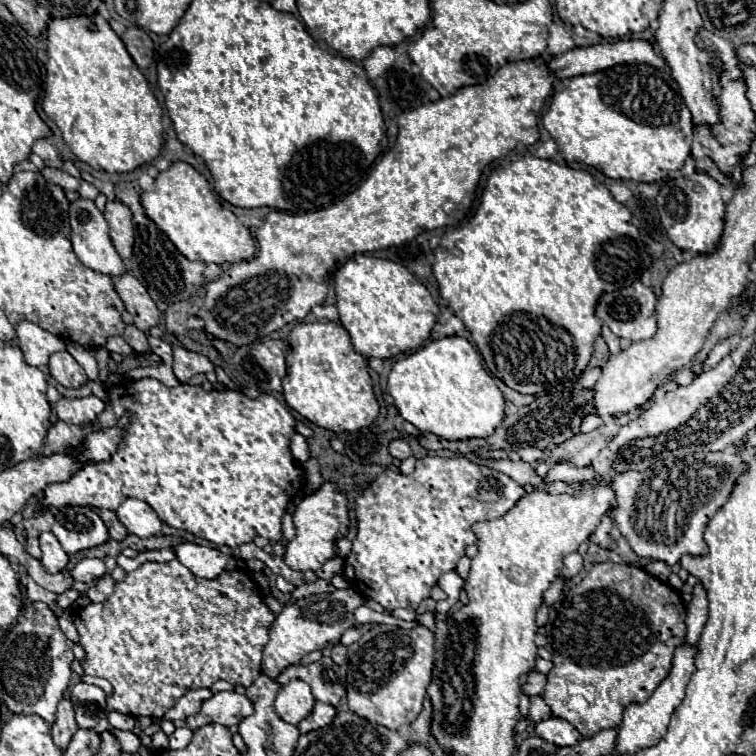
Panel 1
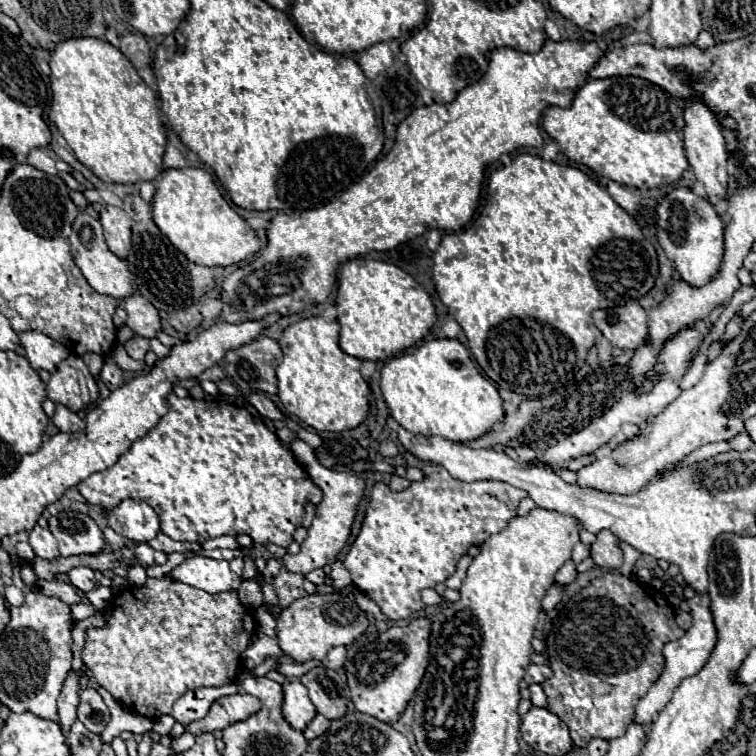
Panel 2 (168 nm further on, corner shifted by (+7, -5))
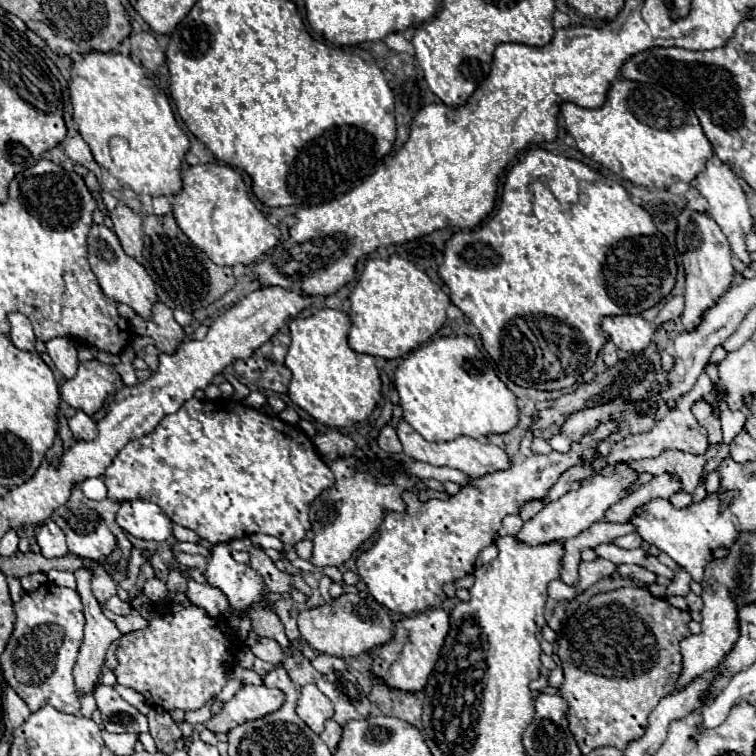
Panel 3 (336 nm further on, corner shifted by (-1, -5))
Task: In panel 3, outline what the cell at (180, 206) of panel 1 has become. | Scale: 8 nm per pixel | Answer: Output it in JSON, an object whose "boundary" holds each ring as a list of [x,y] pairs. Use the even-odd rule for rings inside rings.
{"boundary":[[[186,165],[182,169],[182,191],[174,197],[174,219],[186,237],[202,249],[216,265],[250,265],[276,247],[280,229],[252,203],[242,175],[228,165]]]}

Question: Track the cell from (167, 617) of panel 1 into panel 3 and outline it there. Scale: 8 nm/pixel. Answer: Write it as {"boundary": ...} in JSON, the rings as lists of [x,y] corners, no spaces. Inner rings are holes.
{"boundary":[[[156,605],[148,621],[150,621],[148,629],[128,633],[120,639],[120,645],[116,651],[118,667],[114,669],[118,683],[132,687],[134,691],[142,693],[150,705],[154,707],[160,705],[166,711],[172,711],[172,709],[196,711],[204,707],[206,701],[210,701],[226,685],[228,681],[226,671],[234,663],[234,657],[236,657],[238,647],[230,647],[232,643],[232,635],[228,633],[230,625],[226,621],[216,621],[208,617],[208,613],[196,605],[188,609],[180,605]]]}

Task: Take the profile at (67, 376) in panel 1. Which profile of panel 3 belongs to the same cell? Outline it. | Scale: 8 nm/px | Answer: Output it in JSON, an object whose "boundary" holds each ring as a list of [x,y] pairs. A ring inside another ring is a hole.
{"boundary":[[[82,361],[78,365],[78,373],[76,377],[64,381],[60,385],[60,395],[62,399],[76,407],[82,409],[86,415],[94,415],[96,411],[100,411],[104,407],[106,397],[112,391],[118,391],[122,387],[120,379],[118,381],[110,381],[110,377],[106,373],[110,373],[110,367],[104,367],[100,361]]]}

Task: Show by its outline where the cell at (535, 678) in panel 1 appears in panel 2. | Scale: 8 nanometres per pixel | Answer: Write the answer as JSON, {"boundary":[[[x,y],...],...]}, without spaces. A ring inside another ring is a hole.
{"boundary":[[[530,665],[530,667],[526,669],[524,681],[526,681],[528,685],[532,685],[532,683],[544,683],[544,681],[550,679],[550,677],[552,677],[552,669],[550,669],[548,665]]]}

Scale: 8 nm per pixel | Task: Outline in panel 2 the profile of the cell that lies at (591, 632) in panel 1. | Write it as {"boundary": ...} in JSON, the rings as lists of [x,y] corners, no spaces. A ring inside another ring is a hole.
{"boundary":[[[610,571],[594,577],[590,585],[580,589],[562,607],[546,637],[546,653],[554,675],[542,683],[542,689],[548,697],[548,711],[558,715],[568,725],[576,747],[588,745],[594,737],[614,739],[626,733],[626,727],[634,719],[636,703],[646,695],[664,669],[662,647],[684,635],[684,629],[676,625],[674,617],[676,609],[660,591]]]}

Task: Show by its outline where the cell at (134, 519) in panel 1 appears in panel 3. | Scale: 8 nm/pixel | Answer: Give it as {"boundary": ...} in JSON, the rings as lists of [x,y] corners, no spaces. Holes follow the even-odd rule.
{"boundary":[[[124,501],[116,513],[116,523],[134,537],[148,541],[166,541],[172,537],[172,521],[150,501]]]}

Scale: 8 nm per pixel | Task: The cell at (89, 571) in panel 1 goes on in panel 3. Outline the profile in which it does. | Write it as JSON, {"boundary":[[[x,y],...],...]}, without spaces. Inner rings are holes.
{"boundary":[[[98,569],[92,579],[92,591],[100,603],[106,603],[112,595],[116,595],[116,583],[112,581],[112,577],[106,571]]]}

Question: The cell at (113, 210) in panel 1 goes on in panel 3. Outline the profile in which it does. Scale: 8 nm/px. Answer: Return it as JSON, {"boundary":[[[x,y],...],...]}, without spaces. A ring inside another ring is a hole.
{"boundary":[[[118,203],[116,209],[110,211],[108,215],[110,215],[112,223],[114,223],[114,233],[118,235],[124,251],[141,263],[143,259],[142,217],[136,215],[124,203]]]}

